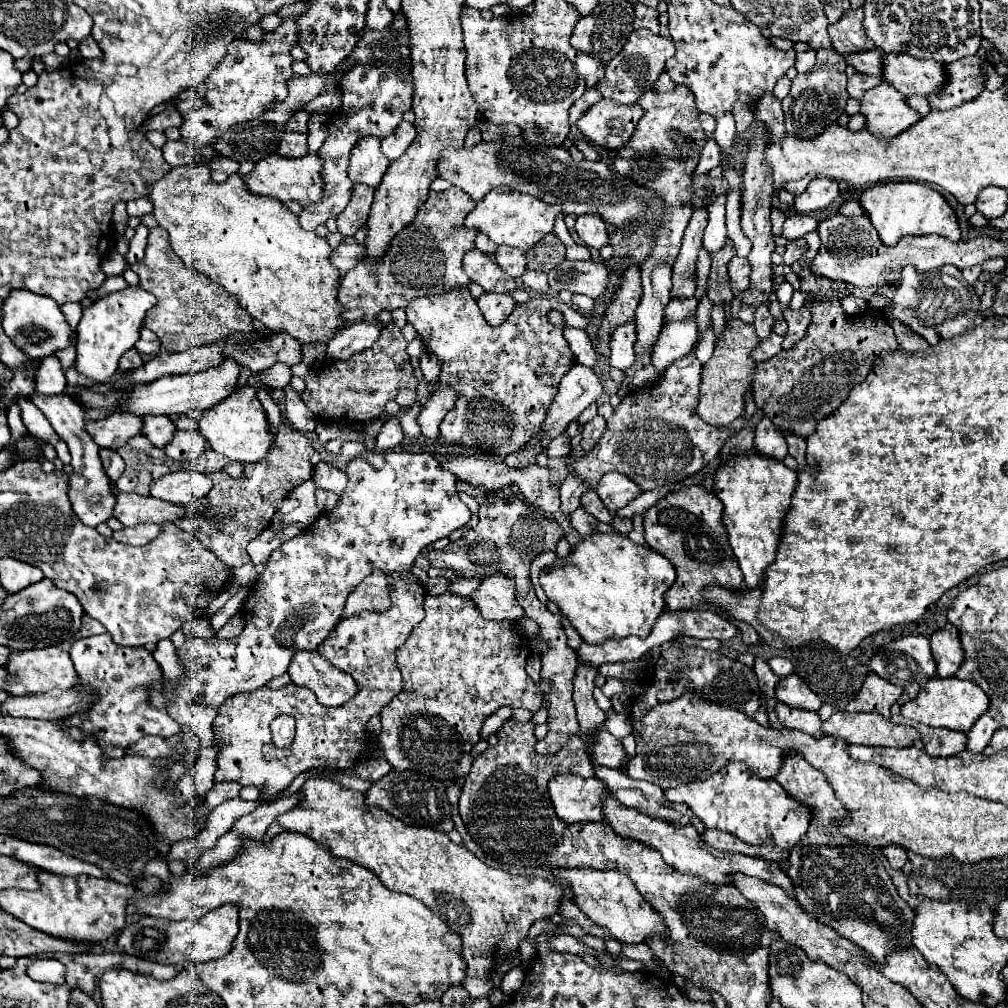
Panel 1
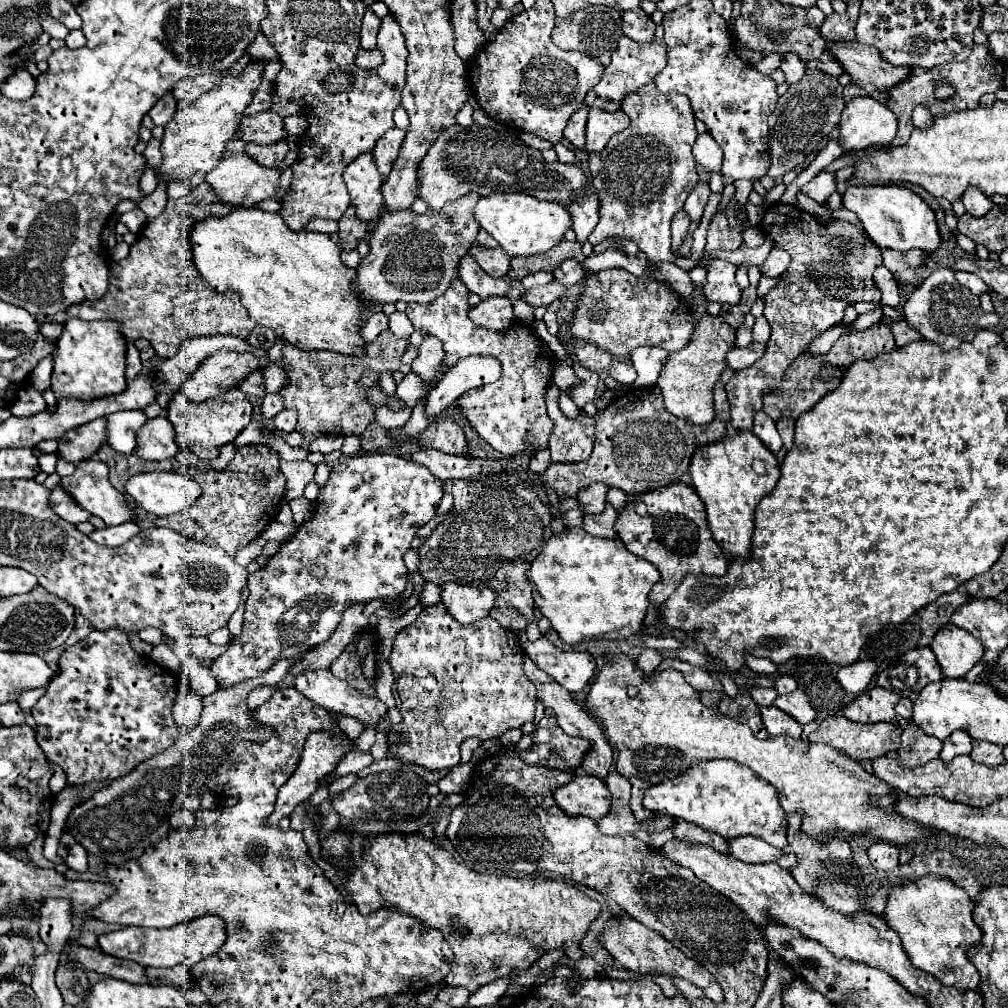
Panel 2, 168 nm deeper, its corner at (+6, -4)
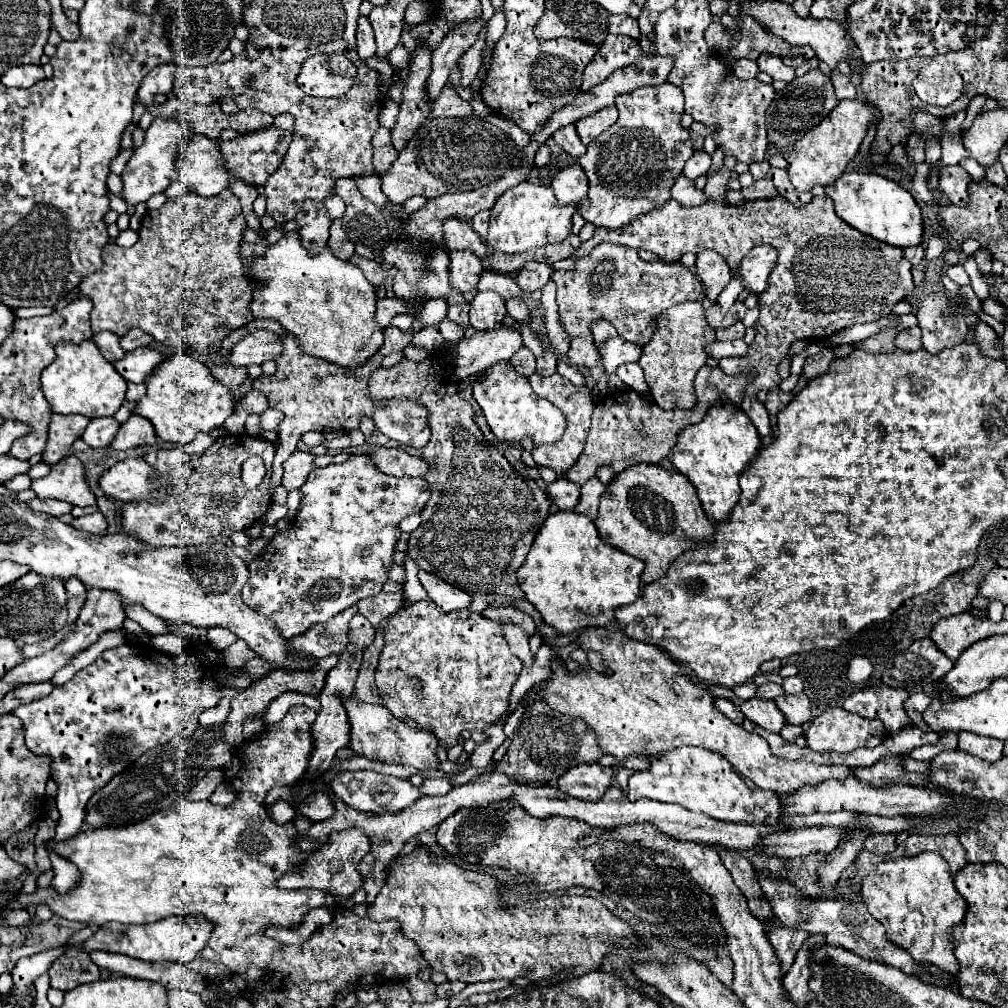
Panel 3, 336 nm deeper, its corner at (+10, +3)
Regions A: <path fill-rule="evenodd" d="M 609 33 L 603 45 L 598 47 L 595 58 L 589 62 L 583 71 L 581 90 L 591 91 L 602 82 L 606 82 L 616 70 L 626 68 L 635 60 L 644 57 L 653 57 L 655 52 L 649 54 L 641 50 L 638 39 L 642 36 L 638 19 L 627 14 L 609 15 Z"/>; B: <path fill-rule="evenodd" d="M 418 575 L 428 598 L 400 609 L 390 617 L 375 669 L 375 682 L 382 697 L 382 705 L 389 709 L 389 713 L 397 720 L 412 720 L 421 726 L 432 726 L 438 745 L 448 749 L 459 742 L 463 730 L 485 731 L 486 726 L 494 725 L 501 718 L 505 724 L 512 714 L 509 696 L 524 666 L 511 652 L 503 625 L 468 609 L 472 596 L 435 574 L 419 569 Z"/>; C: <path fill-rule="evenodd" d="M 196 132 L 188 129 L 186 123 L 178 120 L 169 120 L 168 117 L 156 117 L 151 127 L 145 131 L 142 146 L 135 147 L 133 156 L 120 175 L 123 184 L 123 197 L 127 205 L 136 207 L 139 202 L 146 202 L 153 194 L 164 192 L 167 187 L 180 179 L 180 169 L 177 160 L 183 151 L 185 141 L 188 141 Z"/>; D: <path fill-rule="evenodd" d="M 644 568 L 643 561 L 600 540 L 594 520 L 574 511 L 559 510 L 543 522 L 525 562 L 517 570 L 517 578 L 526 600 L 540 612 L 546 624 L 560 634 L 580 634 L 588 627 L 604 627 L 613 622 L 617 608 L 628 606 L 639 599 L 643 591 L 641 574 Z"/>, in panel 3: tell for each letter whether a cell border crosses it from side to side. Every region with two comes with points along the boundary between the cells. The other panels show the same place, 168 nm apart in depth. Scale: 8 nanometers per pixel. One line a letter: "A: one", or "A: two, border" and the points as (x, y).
A: two, border (610, 33), (624, 34), (637, 39)
B: two, border (428, 598), (443, 611), (467, 609)
C: one
D: one

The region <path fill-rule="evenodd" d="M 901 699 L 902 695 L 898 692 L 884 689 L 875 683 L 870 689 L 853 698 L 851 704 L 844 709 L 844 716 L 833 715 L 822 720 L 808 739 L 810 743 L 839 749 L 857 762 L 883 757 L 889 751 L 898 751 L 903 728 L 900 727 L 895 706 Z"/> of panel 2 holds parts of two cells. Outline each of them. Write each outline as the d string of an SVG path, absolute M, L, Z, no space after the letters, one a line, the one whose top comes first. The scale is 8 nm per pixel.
M875 683L870 689L853 698L851 704L844 709L844 716L856 723L898 724L899 718L895 706L901 699L902 695L898 692L884 689Z
M833 715L826 717L825 720L820 722L816 731L809 735L810 743L819 743L829 745L829 747L839 749L840 752L845 753L851 759L859 762L862 759L873 760L880 758L889 753L889 751L898 751L900 747L900 738L903 728L900 724L893 723L875 723L864 724L850 721L845 716Z

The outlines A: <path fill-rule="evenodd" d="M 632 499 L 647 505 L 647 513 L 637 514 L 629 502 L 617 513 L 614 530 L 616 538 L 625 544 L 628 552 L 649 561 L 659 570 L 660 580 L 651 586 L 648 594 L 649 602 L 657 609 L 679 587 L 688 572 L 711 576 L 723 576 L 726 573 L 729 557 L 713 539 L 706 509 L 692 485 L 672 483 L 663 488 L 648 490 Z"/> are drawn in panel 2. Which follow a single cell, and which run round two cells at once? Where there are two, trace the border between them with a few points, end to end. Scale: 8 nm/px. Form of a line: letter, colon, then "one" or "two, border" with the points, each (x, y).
A: one

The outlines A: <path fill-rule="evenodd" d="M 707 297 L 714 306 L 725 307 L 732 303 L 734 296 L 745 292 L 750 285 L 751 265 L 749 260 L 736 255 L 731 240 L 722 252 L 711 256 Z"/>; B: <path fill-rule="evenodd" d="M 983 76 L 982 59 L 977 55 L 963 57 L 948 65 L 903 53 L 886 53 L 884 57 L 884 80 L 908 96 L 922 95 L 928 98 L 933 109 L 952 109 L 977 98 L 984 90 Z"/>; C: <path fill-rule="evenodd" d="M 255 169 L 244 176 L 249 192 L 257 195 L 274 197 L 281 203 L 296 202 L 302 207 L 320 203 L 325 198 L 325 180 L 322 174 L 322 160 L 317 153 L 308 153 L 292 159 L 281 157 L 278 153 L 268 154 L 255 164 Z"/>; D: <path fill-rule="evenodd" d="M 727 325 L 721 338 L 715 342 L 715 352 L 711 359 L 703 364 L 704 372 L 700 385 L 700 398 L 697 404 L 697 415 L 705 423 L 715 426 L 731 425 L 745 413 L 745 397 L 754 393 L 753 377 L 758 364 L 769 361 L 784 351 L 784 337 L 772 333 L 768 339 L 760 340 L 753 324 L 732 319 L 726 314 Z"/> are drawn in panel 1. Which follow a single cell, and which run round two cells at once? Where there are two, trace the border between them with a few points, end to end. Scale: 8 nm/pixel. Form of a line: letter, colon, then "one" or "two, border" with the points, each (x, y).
A: two, border (735, 254), (727, 265), (729, 284), (734, 295)
B: two, border (947, 65), (947, 85), (938, 95), (931, 95), (928, 98)
C: one
D: two, border (760, 340), (751, 353), (758, 363)

